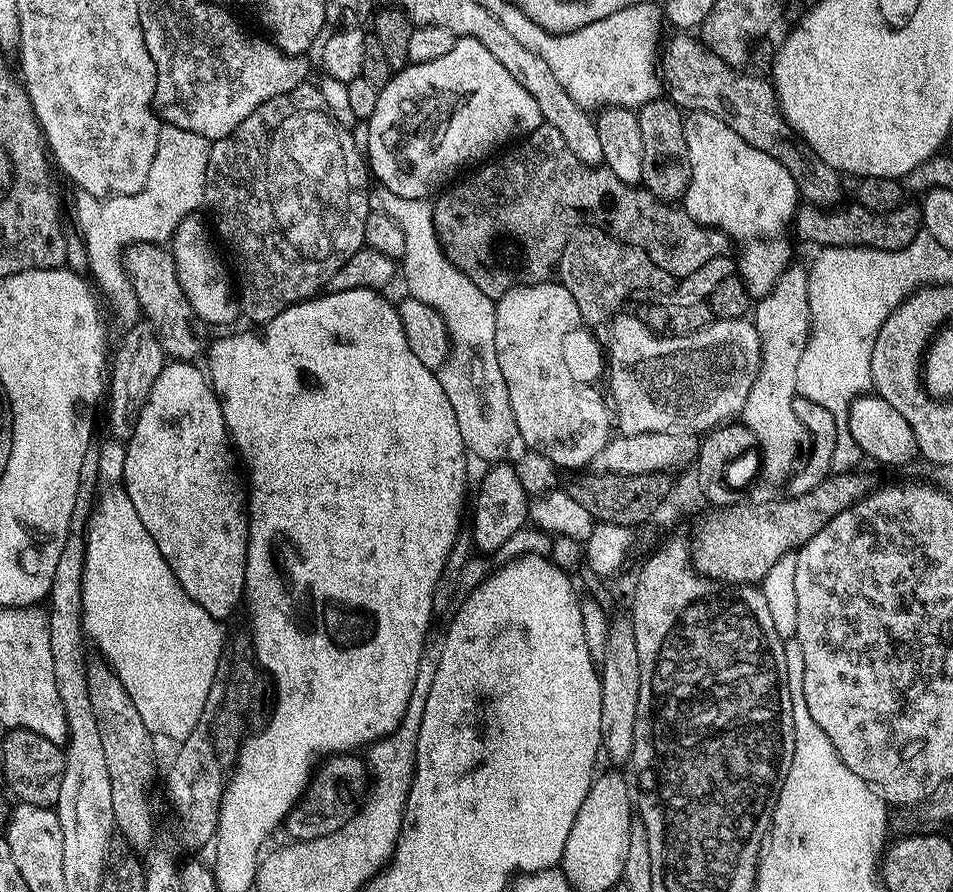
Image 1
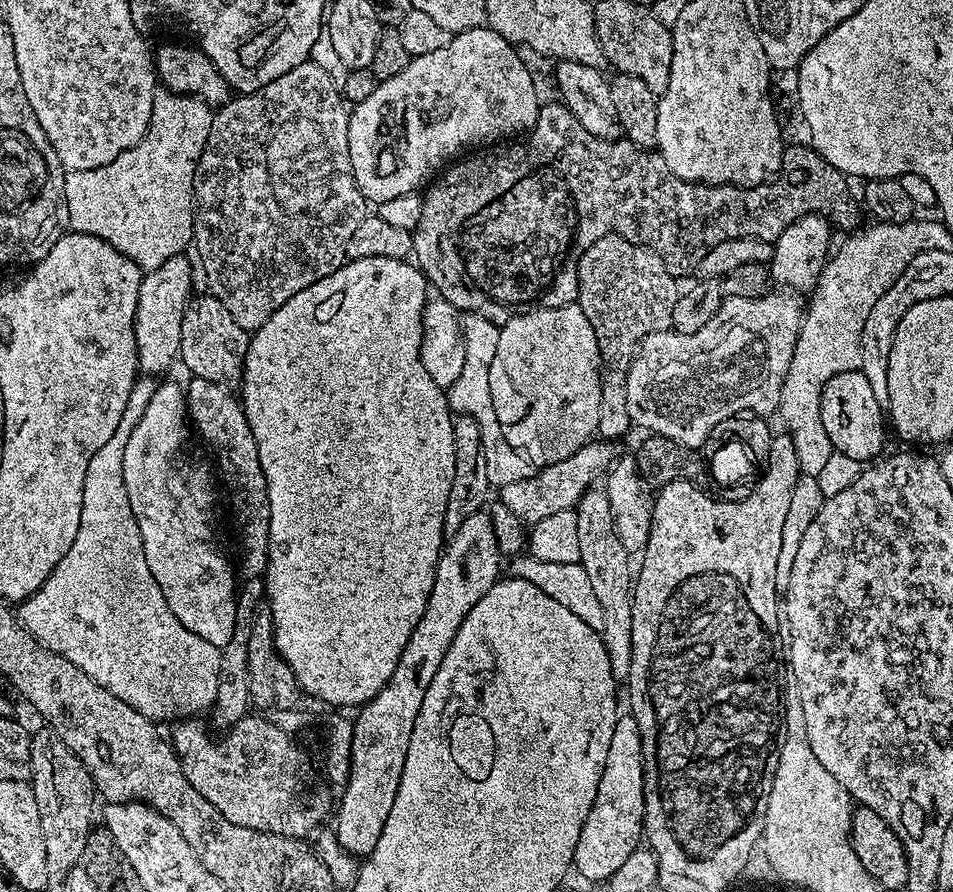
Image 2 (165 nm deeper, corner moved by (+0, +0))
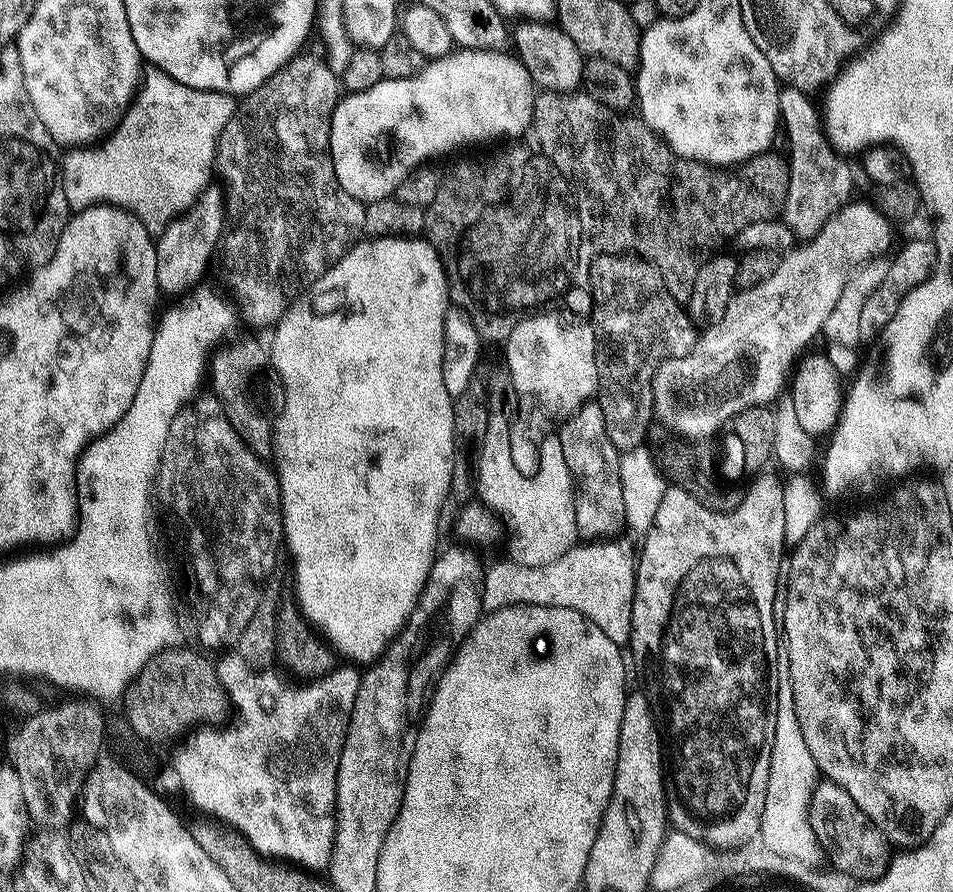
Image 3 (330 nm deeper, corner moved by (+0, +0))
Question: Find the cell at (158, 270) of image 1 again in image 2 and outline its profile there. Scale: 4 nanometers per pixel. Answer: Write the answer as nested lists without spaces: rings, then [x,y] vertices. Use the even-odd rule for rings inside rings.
[[[211,294],[203,295],[197,295],[190,306],[184,309],[178,360],[189,368],[192,376],[207,378],[210,382],[232,388],[244,379],[244,359],[248,353],[250,336],[242,326],[238,326],[238,322],[234,322],[230,310],[226,310],[218,298]]]

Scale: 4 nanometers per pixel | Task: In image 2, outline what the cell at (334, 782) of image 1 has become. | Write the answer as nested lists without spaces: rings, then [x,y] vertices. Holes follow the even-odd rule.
[[[263,715],[244,716],[227,729],[219,741],[211,738],[202,721],[200,718],[185,719],[175,723],[170,733],[170,743],[191,786],[229,822],[240,828],[292,839],[308,837],[327,814],[330,798],[322,792],[302,804],[292,805],[296,796],[296,771],[300,768],[302,754],[295,742],[297,739]]]

